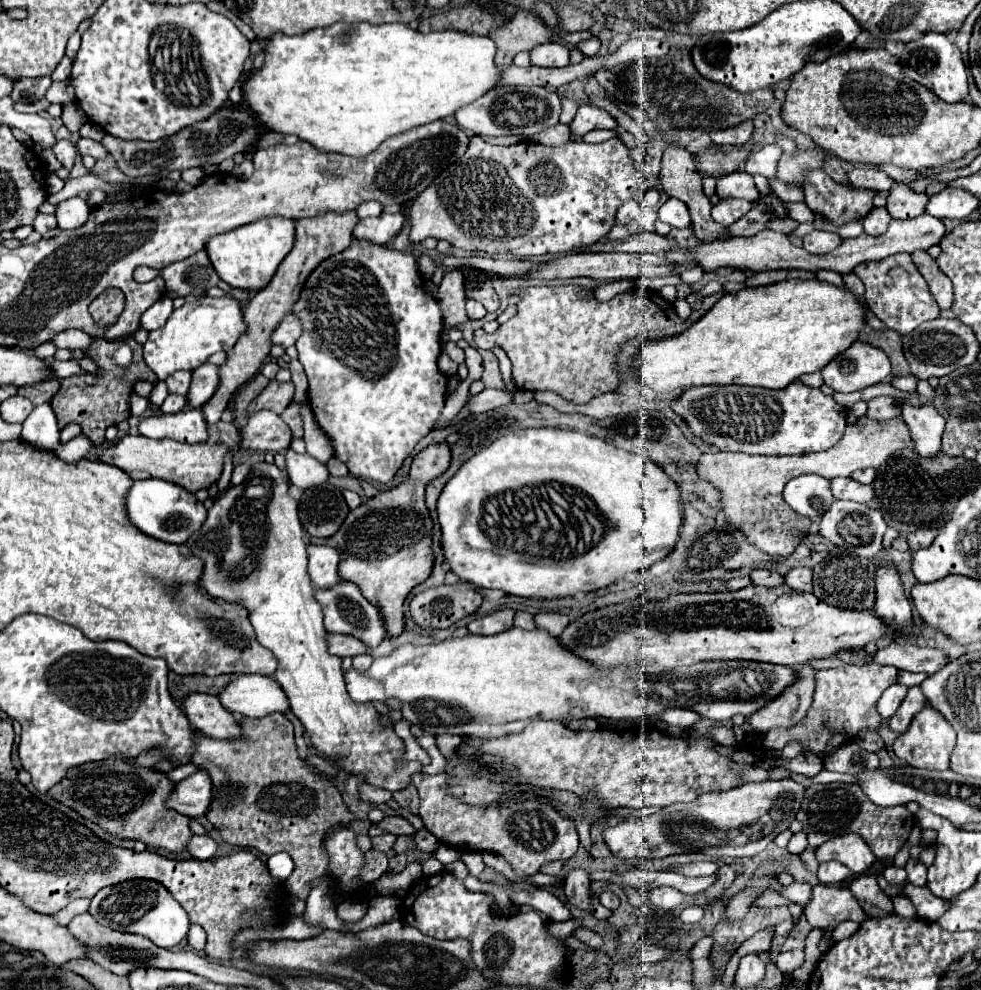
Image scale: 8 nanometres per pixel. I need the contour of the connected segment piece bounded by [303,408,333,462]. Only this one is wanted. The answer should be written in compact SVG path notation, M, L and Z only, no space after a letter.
M307 408L303 412L303 422L305 422L305 444L307 444L307 454L311 454L313 458L327 462L333 456L333 446L331 440L321 432L319 424L313 418L313 412Z

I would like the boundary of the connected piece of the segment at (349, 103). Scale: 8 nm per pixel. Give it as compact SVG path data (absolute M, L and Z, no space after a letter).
M337 22L329 28L315 28L315 30L309 30L305 34L299 34L299 36L275 34L275 38L271 38L267 42L263 68L259 72L251 74L249 80L243 84L243 96L247 96L247 104L249 104L251 112L255 112L259 122L263 122L267 128L271 128L275 132L295 134L301 140L311 142L313 146L317 146L323 152L341 152L341 154L347 154L347 156L367 156L389 136L401 134L405 130L411 130L415 126L423 126L423 124L429 124L429 122L435 122L435 120L443 120L447 116L453 116L459 108L475 102L487 90L493 90L495 86L499 86L499 78L501 78L503 68L497 66L495 52L497 52L497 48L495 48L495 42L491 38L479 36L479 34L467 34L467 32L459 32L459 30L439 30L439 32L423 34L419 30L409 28L407 24L371 26L371 24L365 24L365 22L363 24Z

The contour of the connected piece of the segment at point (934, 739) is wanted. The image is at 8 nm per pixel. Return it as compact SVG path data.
M929 702L927 706L911 720L911 726L907 732L903 732L893 742L893 752L897 758L905 760L909 766L927 768L927 770L949 770L951 768L951 752L955 748L955 730L953 726L939 714Z

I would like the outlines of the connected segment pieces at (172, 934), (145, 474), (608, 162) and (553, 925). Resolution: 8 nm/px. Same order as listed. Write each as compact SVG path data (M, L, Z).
M125 880L103 888L93 896L89 912L99 924L113 930L141 934L161 948L177 946L189 932L187 912L183 906L179 906L171 892L167 892L167 888L155 880Z
M125 436L115 446L109 446L101 454L101 462L111 464L127 472L133 480L145 478L161 478L173 484L183 486L189 492L197 492L201 488L211 488L223 470L225 454L229 454L229 446L223 442L199 442L199 444L185 444L177 440L151 440L145 436Z
M473 136L467 152L459 162L443 170L411 206L411 240L415 244L433 236L447 240L463 250L481 250L487 254L519 254L525 256L559 256L595 244L615 224L617 208L633 198L645 186L645 178L633 166L629 150L619 138L601 144L573 140L559 148L541 146L537 142L519 142L513 146L493 146L481 136Z
M571 918L567 922L547 922L547 930L551 932L551 936L555 936L559 942L563 942L563 938L567 938L573 930L577 930L581 926L579 918Z

